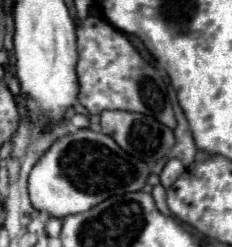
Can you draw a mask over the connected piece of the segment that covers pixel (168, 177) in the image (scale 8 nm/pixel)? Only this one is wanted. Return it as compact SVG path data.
M170 158L170 160L168 160L168 164L164 166L162 174L160 174L162 186L164 186L164 188L170 188L170 186L178 180L178 176L180 176L182 172L184 172L182 162L180 162L180 160L176 160L176 158Z

